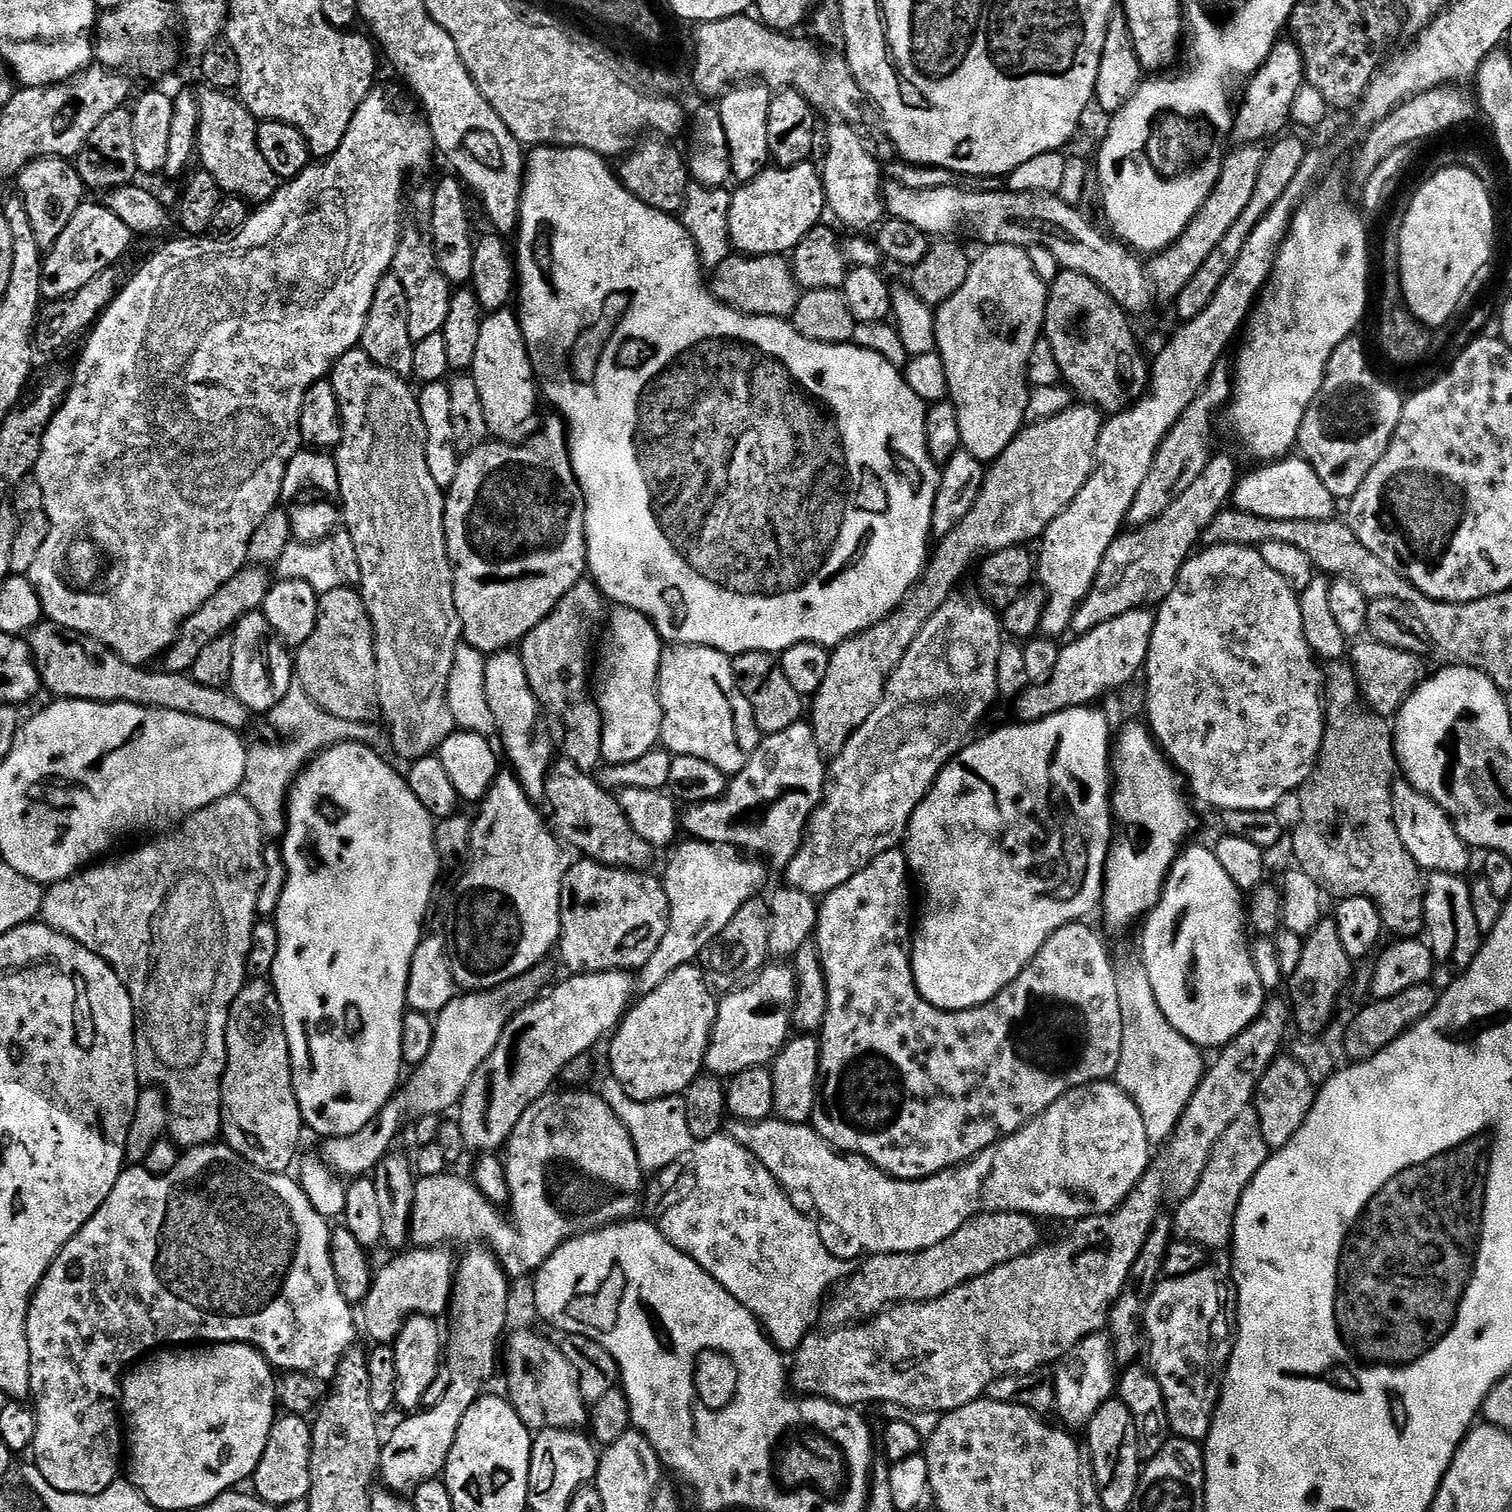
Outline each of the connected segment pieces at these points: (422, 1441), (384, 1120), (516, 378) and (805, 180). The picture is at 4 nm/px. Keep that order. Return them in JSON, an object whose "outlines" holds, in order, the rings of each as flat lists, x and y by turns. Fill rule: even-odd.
{"outlines":[[[472,1246,467,1249,468,1252,464,1257,459,1257,458,1263,454,1268,454,1279,452,1282,452,1298,450,1301,450,1317,452,1316,452,1333,447,1333,446,1336,446,1368,450,1372,450,1386,446,1389,446,1394,437,1404,425,1407,423,1410,417,1411,415,1414,405,1415,404,1421,393,1430,392,1433,387,1433,386,1439,383,1441,380,1450,380,1470,378,1473,378,1480,383,1487,391,1492,399,1494,411,1494,416,1489,422,1487,427,1480,435,1480,443,1473,448,1466,448,1459,450,1458,450,1450,454,1446,454,1438,458,1438,458,1426,462,1426,462,1418,466,1418,466,1410,470,1410,470,1406,474,1406,474,1402,485,1395,488,1383,492,1380,492,1375,498,1372,498,1357,502,1352,502,1338,500,1335,504,1332,504,1327,508,1324,508,1284,510,1284,510,1277,504,1272,504,1267,500,1264,500,1259,496,1257,495,1252,488,1246]],[[551,963,538,964,526,974,516,976,508,983,482,992,457,994,436,1014,434,1044,424,1063,415,1067,410,1080,388,1101,375,1122,354,1134,327,1137,320,1159,337,1175,344,1178,362,1178,375,1171,376,1165,387,1155,404,1124,415,1122,426,1115,442,1116,459,1105,478,1066,492,1056,498,1038,504,1033,508,1021,537,999,554,981]],[[515,311,489,312,481,319,480,325,480,349,474,354,470,374,474,382,478,382,478,395,482,397,482,414,486,414,489,433,496,438,512,438,536,412,538,381,532,370,532,359,528,356,520,317]],[[815,163,799,164,782,168,769,166,758,178,739,185,740,189,732,192,730,202,730,238,733,249,737,253,750,256,784,256,791,253,793,248,810,234,810,230,821,223,826,216,826,201,824,198,824,178]]]}

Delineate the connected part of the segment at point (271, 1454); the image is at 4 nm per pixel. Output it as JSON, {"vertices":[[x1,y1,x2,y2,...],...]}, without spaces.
{"vertices":[[291,1414,281,1415,270,1430,270,1438,266,1442,266,1450,262,1450,262,1458,255,1472,250,1477,255,1495,265,1505,272,1504,281,1510,288,1503,307,1500,310,1494,310,1450,312,1449,312,1425,305,1417]]}

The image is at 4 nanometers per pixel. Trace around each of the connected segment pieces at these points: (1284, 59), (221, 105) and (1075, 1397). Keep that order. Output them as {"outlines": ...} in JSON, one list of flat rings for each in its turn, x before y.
{"outlines":[[[1281,39,1274,50,1270,50,1264,65,1247,81,1244,101,1238,104,1234,112,1231,139,1237,145,1242,145,1260,144,1279,137,1287,129,1284,127,1289,127,1292,119,1290,105,1304,83,1304,59,1299,46,1291,39]],[[201,87,195,93,200,106,200,127,197,130,196,147,199,167,214,174,214,182,225,194,243,196,252,206,263,206,282,183,280,176,270,170,262,150,258,150,257,119,244,101,218,88]],[[1103,1331,1087,1336,1074,1350,1070,1350,1055,1365,1054,1383,1056,1385,1056,1411,1059,1423,1069,1429,1083,1429,1098,1414,1107,1400,1113,1399,1117,1391,1118,1365,1112,1337]]]}

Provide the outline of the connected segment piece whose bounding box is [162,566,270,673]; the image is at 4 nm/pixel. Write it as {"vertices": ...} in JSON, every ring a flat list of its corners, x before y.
{"vertices":[[245,566,241,572,234,574,234,578,230,578,230,582,222,585,218,594,214,594,214,598,206,598,206,602,202,602,202,606,198,606,198,610,194,610,194,614,190,614,190,618,186,618,179,634,176,635,176,641,164,653,163,671,191,673,194,658,198,658,198,654,202,654,202,649,209,642,214,642,214,638,229,635,235,629,238,621,246,618,246,614,261,611,270,587,270,579,268,580,268,576,264,572,267,571,260,566]]}

